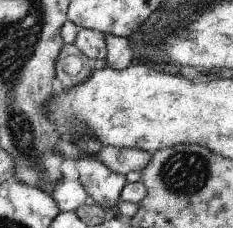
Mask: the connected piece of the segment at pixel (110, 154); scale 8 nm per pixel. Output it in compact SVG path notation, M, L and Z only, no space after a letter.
M102 146L101 150L95 154L95 158L101 160L112 171L117 171L119 174L125 175L131 170L140 173L149 164L151 155L151 153L143 150Z

